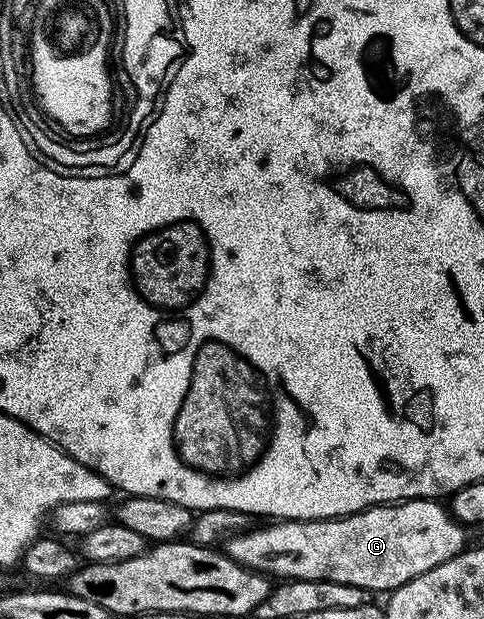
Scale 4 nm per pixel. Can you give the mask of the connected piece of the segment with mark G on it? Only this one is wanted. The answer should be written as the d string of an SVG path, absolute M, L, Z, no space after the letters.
M408 499L389 505L375 505L358 512L357 515L344 515L340 519L287 519L270 521L267 527L255 531L243 530L229 540L224 547L225 554L251 571L261 571L275 580L319 579L320 581L340 581L344 585L356 585L371 593L395 591L400 585L436 569L444 561L467 550L467 528L450 516L441 502L432 499Z

